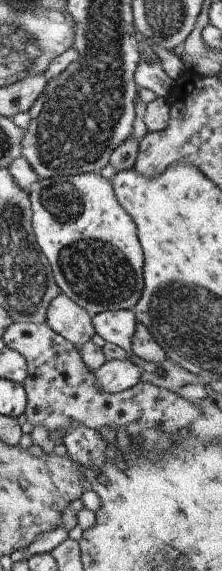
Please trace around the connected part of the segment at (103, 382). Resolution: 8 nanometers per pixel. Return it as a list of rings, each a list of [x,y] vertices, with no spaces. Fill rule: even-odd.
[[[109,360],[95,371],[96,384],[106,392],[117,393],[139,383],[143,365],[137,360]]]

